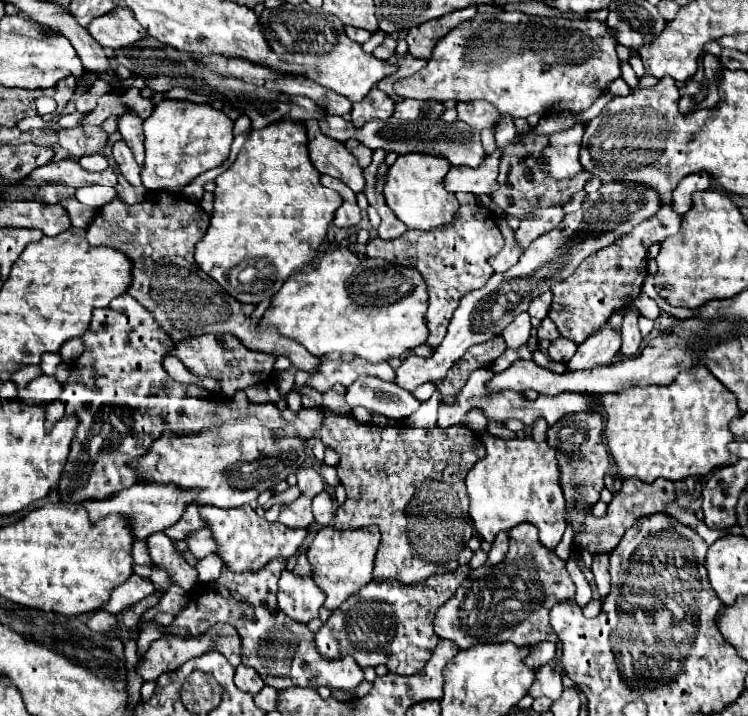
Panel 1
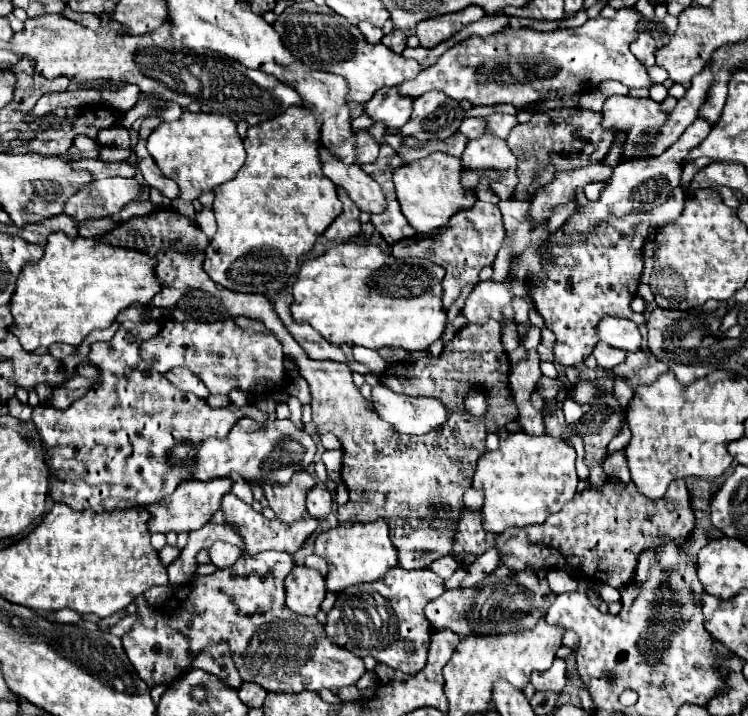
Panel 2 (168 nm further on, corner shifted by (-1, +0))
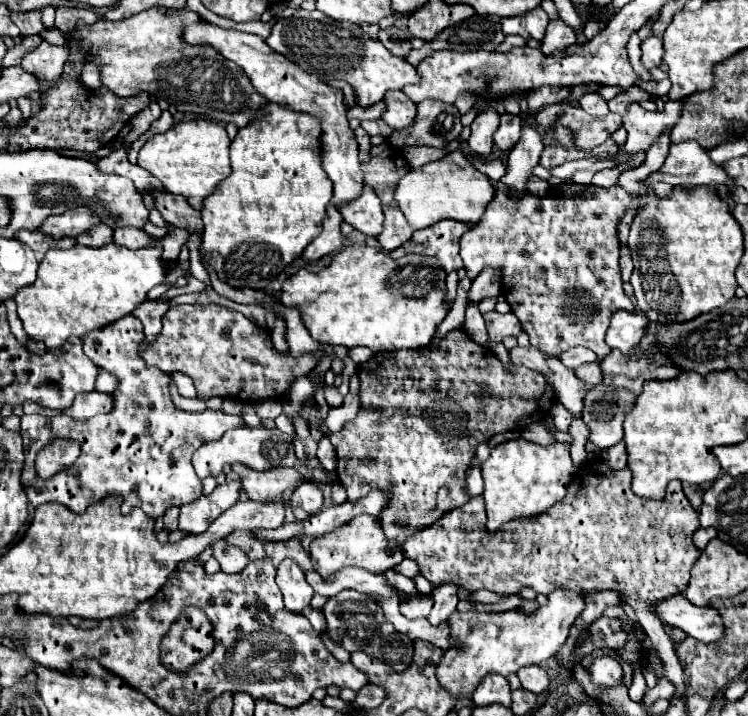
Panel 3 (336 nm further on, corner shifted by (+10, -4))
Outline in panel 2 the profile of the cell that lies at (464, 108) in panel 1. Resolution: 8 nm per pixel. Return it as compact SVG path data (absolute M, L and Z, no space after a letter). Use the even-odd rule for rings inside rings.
M494 112L494 114L486 116L484 130L490 132L490 134L494 134L494 136L498 136L498 138L506 138L508 136L508 130L512 130L512 126L516 126L516 124L518 124L516 116Z

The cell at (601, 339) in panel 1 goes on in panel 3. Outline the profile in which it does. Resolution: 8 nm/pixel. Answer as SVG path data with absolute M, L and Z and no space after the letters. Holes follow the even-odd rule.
M619 310L611 318L611 326L607 330L609 348L617 348L623 354L629 354L637 342L645 336L645 326L649 326L649 318L645 314Z

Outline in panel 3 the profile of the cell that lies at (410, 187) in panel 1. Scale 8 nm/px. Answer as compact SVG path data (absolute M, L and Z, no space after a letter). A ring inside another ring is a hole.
M455 150L441 160L429 162L421 168L411 168L399 180L395 200L413 230L427 228L445 218L475 224L481 220L483 212L493 200L493 184L485 174L481 174L473 164L469 164L467 156L461 150Z

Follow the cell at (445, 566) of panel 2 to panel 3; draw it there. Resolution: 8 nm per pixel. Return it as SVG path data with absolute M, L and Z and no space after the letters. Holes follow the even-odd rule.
M405 558L401 564L393 566L393 570L399 572L399 574L405 574L407 578L413 578L413 576L419 574L419 566L417 566L413 560L409 560L409 558Z

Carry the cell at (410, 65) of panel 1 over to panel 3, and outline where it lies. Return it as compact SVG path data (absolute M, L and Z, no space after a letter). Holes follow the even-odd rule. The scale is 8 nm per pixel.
M479 16L459 22L445 32L441 32L435 40L425 42L423 48L413 50L407 56L407 62L417 66L423 56L433 54L437 50L453 50L453 52L475 52L475 50L495 50L503 42L505 34L501 32L499 16Z

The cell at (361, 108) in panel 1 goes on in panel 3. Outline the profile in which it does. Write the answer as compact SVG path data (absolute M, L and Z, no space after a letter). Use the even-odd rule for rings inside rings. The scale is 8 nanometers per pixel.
M401 90L389 92L385 96L385 102L387 102L387 112L383 114L383 122L387 122L395 130L401 130L413 124L417 116L417 104L411 98L407 98L405 92Z

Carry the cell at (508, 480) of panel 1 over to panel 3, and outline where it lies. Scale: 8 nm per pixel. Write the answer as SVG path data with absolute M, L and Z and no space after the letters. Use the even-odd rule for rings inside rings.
M517 438L495 446L489 460L481 466L481 472L485 480L483 498L487 506L487 528L489 532L495 532L509 520L537 516L557 504L567 492L575 466L569 456L569 444L555 442L549 446L539 446L527 442L525 438Z

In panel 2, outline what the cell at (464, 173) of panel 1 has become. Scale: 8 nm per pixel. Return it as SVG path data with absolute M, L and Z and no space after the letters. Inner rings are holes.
M482 134L476 140L466 144L462 154L464 170L476 172L480 178L488 178L488 170L496 174L496 180L488 178L490 188L508 200L512 196L512 186L516 186L516 156L508 150L506 140L500 140L492 134Z

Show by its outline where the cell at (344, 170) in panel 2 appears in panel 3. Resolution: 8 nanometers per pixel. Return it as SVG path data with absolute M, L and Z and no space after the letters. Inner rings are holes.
M365 186L365 192L361 194L361 198L357 198L357 202L349 202L349 206L341 206L339 212L347 224L363 232L365 236L375 238L383 232L381 200L369 186Z

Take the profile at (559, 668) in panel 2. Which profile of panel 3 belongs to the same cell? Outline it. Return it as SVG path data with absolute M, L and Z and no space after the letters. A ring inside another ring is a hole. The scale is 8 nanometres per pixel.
M525 666L517 672L517 676L521 678L521 684L525 690L533 692L533 694L541 694L549 688L549 674L547 670L543 670L541 666Z

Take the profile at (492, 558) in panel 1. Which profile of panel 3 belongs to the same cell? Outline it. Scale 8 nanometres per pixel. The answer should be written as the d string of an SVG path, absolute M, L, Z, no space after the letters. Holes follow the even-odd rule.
M441 584L433 590L433 610L431 614L427 616L427 620L433 624L433 626L439 626L441 622L445 622L449 618L449 614L455 610L459 598L457 598L457 590L451 590L451 584Z

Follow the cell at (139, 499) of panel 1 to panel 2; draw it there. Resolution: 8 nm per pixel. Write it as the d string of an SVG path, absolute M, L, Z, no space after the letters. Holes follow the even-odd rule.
M214 478L214 480L206 480L206 482L198 482L198 480L186 480L182 482L168 498L154 502L150 506L146 506L146 510L150 512L150 534L162 532L190 532L190 530L198 530L202 528L212 516L214 512L220 508L220 498L230 492L232 480L230 478Z

